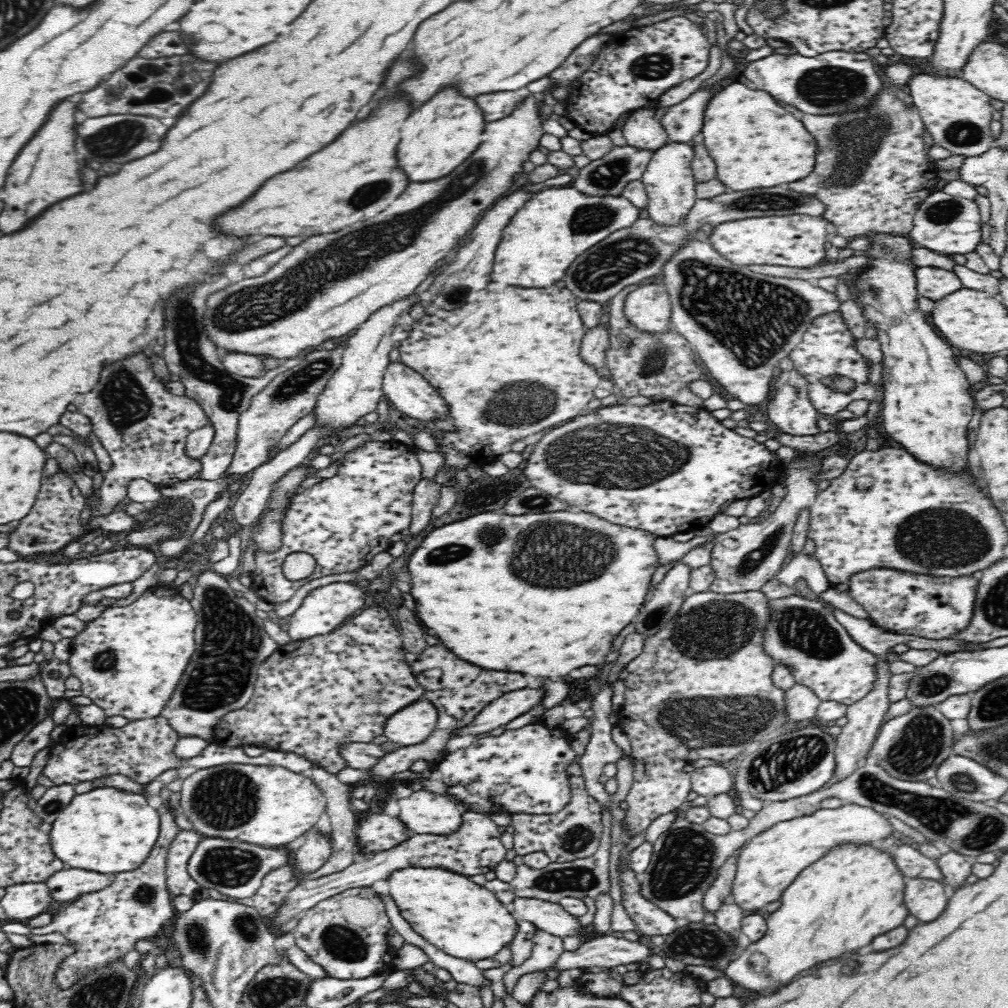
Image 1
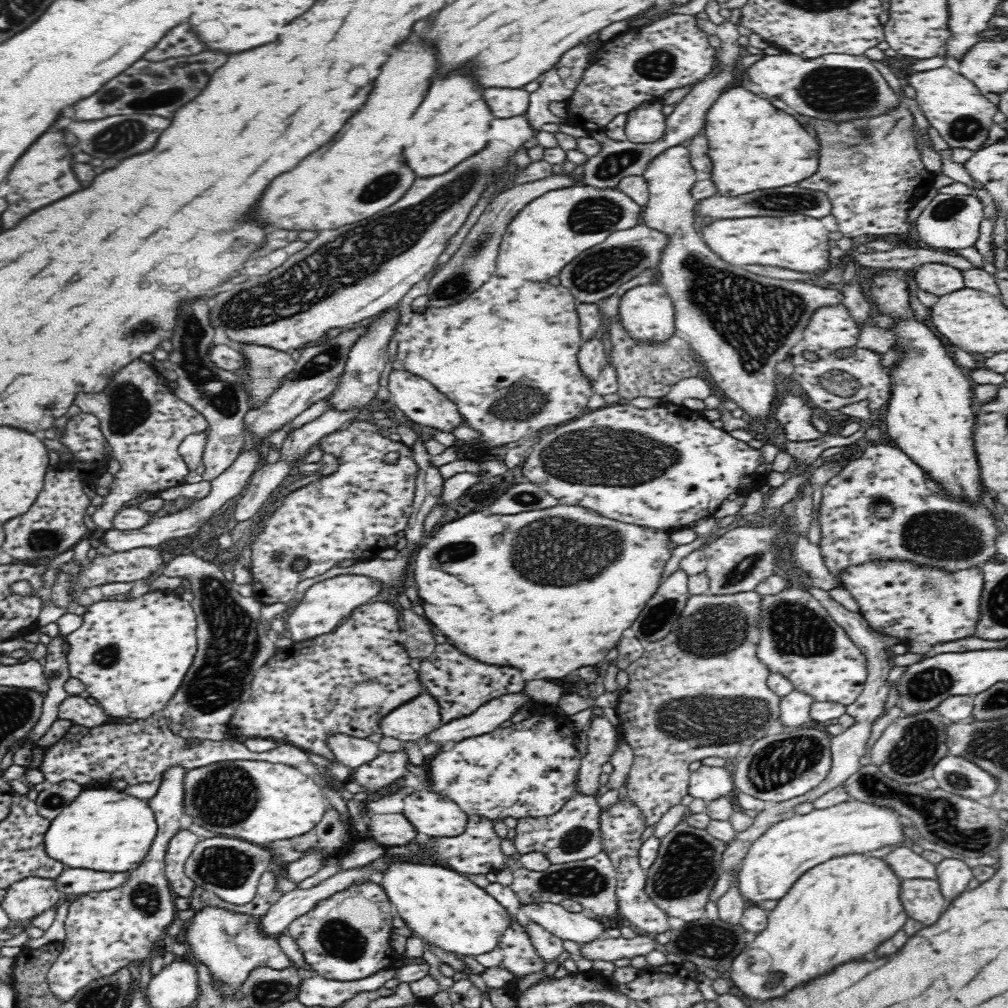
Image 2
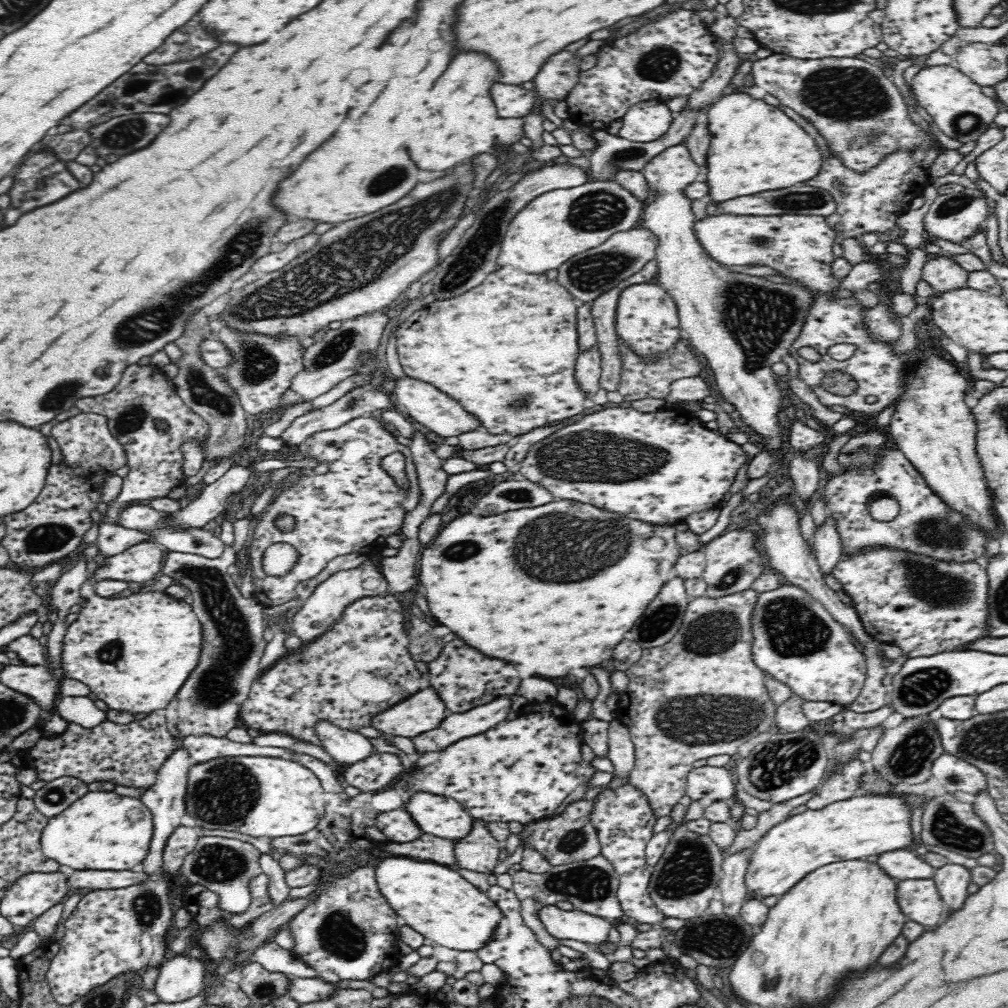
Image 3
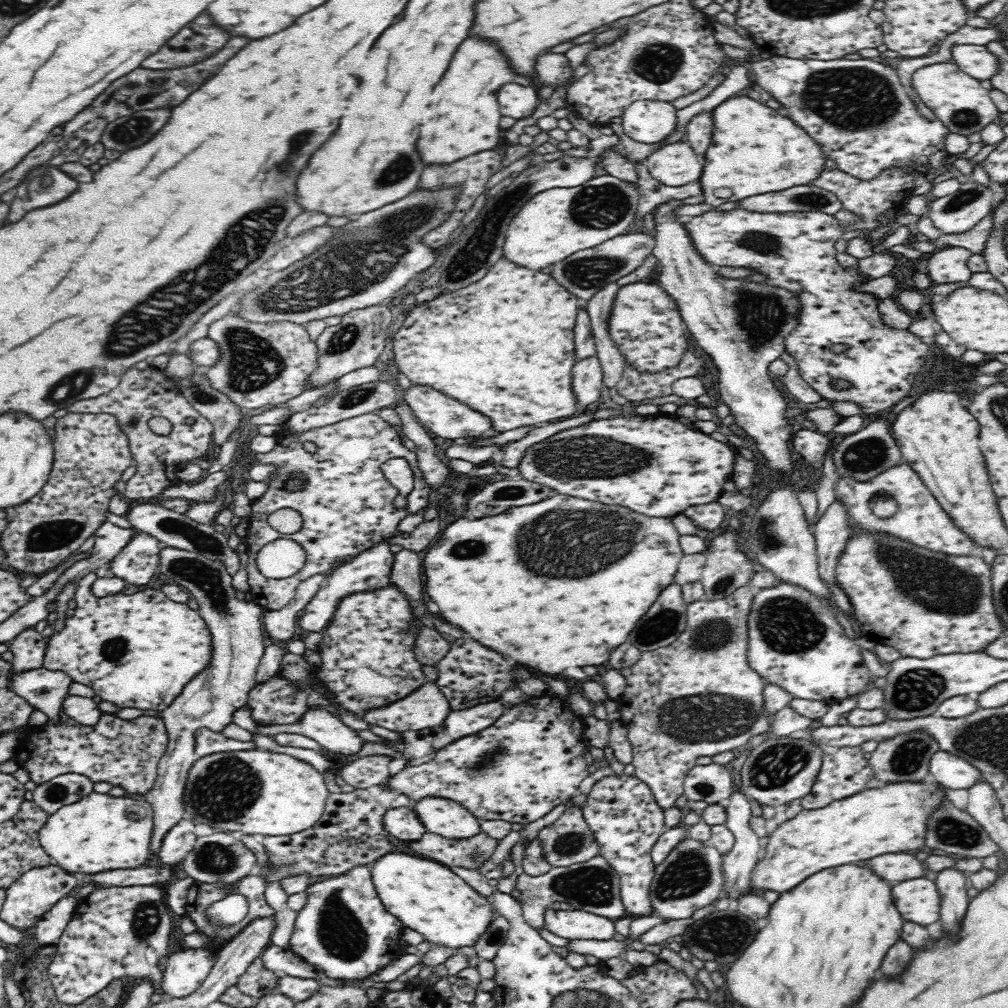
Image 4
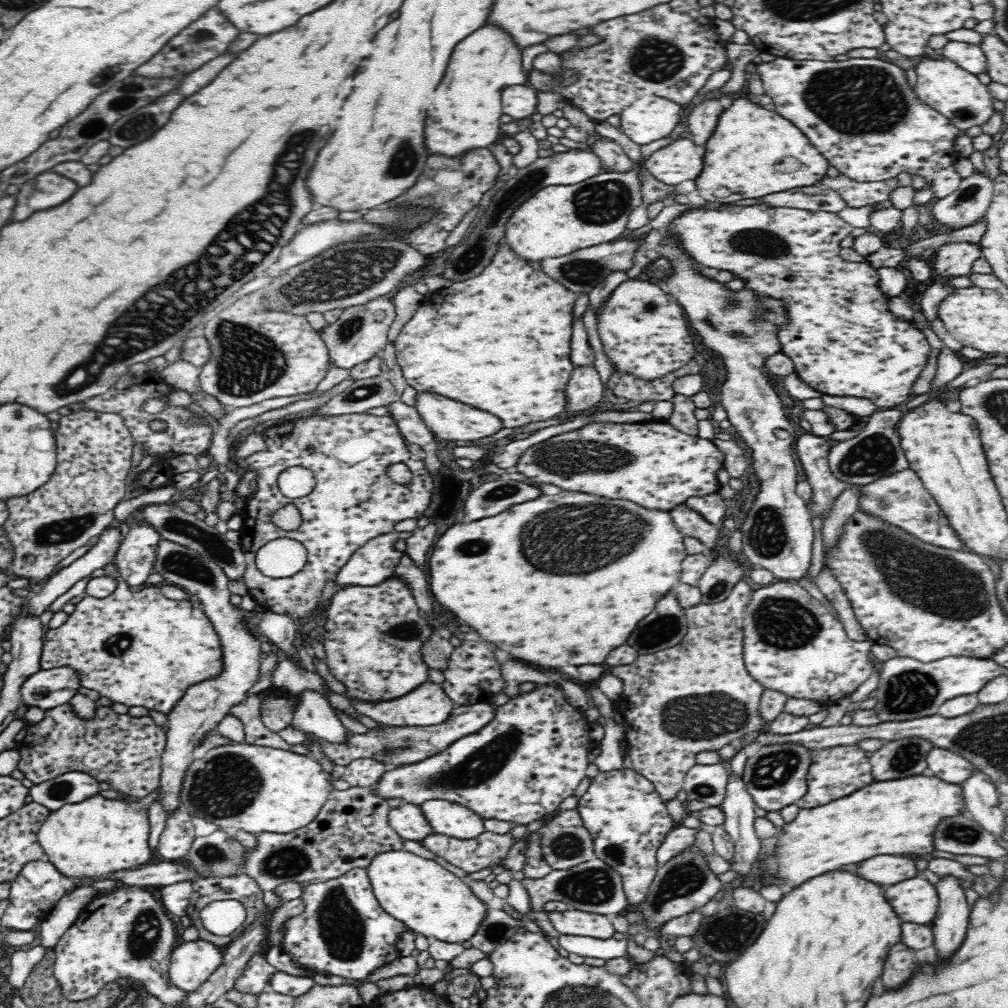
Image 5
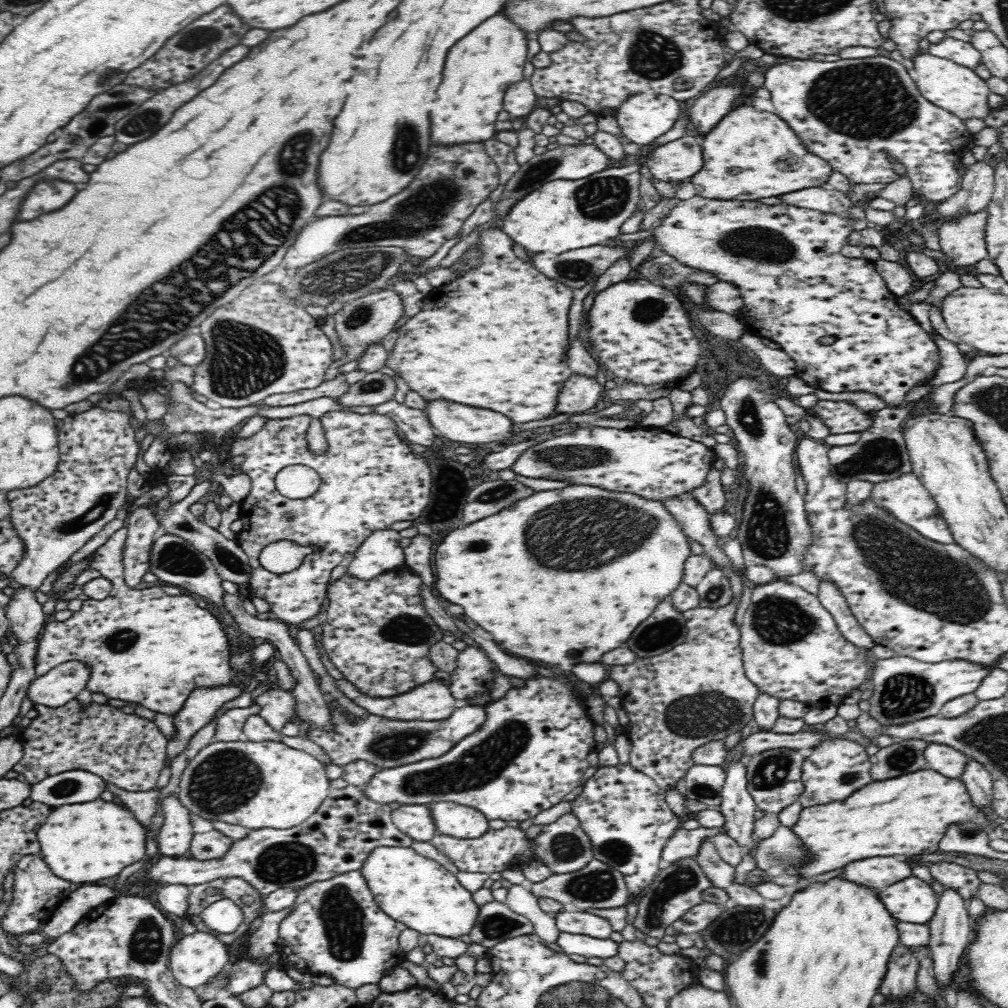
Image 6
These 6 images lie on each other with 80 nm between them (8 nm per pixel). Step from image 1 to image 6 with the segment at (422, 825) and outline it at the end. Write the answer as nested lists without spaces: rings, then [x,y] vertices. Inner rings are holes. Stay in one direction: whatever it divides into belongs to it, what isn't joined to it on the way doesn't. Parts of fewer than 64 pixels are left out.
[[[455,802],[430,803],[437,833],[460,839],[482,838],[490,832],[490,821],[473,807]]]

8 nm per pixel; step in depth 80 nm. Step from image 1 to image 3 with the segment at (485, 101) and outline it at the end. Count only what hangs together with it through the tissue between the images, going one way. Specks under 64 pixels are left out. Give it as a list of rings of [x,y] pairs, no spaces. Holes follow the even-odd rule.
[[[494,84],[492,100],[500,117],[521,119],[533,112],[535,91],[518,84]]]

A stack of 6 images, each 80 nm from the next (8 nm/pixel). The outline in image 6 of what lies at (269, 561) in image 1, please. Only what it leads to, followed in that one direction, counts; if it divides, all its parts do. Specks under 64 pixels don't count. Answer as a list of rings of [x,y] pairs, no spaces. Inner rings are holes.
[[[329,411],[321,417],[321,423],[329,444],[328,450],[320,456],[310,453],[306,445],[306,432],[310,424],[310,415],[300,414],[288,418],[267,418],[262,428],[250,437],[236,438],[228,444],[227,454],[230,459],[244,457],[240,466],[242,474],[251,478],[251,488],[240,502],[239,518],[243,529],[236,534],[236,541],[247,554],[251,566],[249,580],[250,596],[264,598],[272,605],[272,612],[289,625],[304,623],[320,614],[326,599],[326,586],[329,584],[330,572],[341,560],[354,556],[362,543],[376,530],[390,528],[393,522],[419,518],[426,508],[431,494],[432,475],[420,452],[408,442],[402,441],[396,434],[397,424],[388,416],[375,412],[360,414],[353,411]],[[291,465],[303,465],[312,468],[322,479],[321,485],[312,496],[293,500],[282,496],[275,485],[275,478],[282,468]],[[288,540],[299,545],[315,547],[316,552],[307,554],[302,564],[286,574],[275,574],[265,570],[259,558],[262,549],[268,544]]]

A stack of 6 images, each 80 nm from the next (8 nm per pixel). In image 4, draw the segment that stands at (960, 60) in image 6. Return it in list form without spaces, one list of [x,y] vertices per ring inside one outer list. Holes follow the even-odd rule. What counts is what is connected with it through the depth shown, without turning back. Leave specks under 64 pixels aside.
[[[954,44],[951,55],[954,62],[976,80],[990,80],[998,72],[998,59],[985,45]]]

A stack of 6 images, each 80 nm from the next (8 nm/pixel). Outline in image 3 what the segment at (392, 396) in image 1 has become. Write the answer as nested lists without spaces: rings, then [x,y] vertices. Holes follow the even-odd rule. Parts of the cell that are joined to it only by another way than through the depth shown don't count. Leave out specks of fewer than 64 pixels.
[[[406,377],[396,379],[396,388],[393,391],[395,401],[398,402],[400,408],[404,407],[406,414],[412,416],[416,422],[420,422],[422,426],[426,426],[432,432],[443,436],[460,436],[464,432],[472,432],[472,430],[482,430],[481,422],[457,401],[454,402],[450,396],[438,392],[434,386],[426,384],[426,382],[418,382],[418,379]]]

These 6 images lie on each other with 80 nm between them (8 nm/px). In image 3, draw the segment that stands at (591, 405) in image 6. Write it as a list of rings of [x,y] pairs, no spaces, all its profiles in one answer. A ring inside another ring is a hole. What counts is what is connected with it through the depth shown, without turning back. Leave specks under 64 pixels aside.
[[[594,347],[584,354],[579,354],[576,362],[576,383],[579,388],[585,393],[585,396],[590,401],[590,397],[601,389],[601,357]]]

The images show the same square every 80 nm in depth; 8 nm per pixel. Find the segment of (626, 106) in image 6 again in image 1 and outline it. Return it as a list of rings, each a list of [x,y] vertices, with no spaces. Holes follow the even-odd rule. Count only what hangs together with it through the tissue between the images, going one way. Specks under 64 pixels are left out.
[[[657,105],[635,109],[625,120],[623,135],[630,147],[656,150],[664,146],[667,134],[661,119],[656,118]]]

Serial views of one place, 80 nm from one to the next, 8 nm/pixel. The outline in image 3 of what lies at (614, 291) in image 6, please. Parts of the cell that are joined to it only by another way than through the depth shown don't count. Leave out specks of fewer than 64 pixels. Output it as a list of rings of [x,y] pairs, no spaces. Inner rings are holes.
[[[636,283],[621,290],[614,318],[617,337],[645,364],[656,364],[662,354],[682,341],[679,316],[674,299],[660,285]]]

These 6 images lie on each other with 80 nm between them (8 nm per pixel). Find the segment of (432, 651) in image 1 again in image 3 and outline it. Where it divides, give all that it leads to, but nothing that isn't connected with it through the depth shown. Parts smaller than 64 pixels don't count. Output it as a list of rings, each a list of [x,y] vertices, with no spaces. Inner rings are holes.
[[[452,640],[444,646],[444,650],[432,662],[429,662],[430,673],[425,677],[429,686],[433,686],[444,701],[448,712],[460,713],[492,702],[498,697],[514,694],[520,686],[520,674],[516,666],[504,660],[486,658],[478,654],[472,646],[466,646],[462,640]],[[375,751],[364,760],[344,766],[339,778],[361,791],[380,791],[405,771],[406,767],[396,755]]]

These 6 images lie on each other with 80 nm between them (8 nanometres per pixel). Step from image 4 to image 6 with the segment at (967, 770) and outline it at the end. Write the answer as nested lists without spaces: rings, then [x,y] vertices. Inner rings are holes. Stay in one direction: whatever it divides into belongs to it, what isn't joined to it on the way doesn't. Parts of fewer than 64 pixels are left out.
[[[928,742],[924,749],[926,762],[932,770],[950,778],[961,778],[966,755],[946,744]]]

